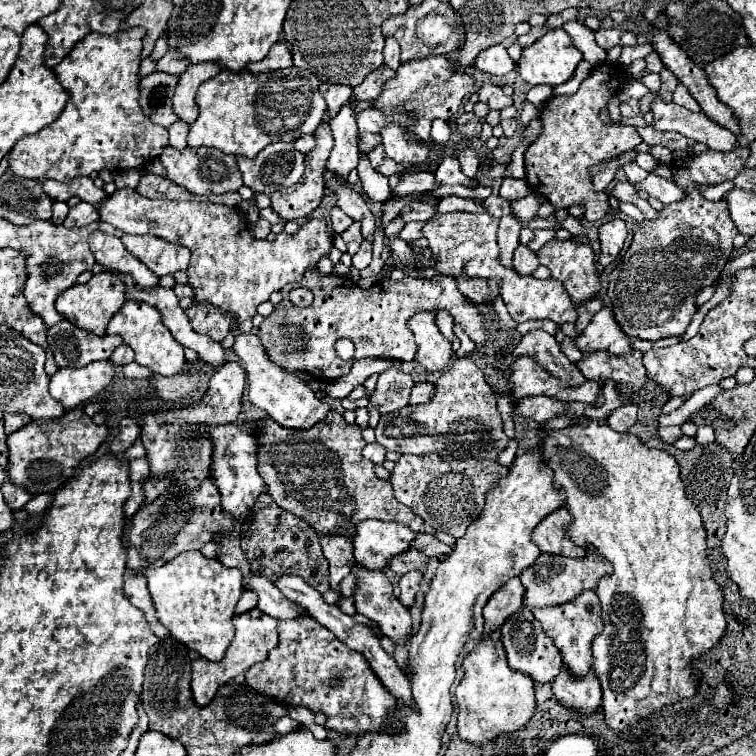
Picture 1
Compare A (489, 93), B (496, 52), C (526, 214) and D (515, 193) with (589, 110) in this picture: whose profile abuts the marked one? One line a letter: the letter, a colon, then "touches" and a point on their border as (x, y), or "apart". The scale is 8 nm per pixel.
A: apart
B: apart
C: touches (538, 195)
D: touches (528, 185)

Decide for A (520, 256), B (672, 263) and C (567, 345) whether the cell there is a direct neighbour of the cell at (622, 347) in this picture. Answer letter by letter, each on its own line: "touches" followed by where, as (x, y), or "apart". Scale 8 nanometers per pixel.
A: apart
B: touches (618, 323)
C: touches (577, 346)

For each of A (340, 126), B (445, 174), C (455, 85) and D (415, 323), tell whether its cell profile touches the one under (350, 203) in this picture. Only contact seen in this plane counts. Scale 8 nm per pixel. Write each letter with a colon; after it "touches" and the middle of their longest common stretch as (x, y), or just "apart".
A: touches (334, 176)
B: apart
C: apart
D: apart

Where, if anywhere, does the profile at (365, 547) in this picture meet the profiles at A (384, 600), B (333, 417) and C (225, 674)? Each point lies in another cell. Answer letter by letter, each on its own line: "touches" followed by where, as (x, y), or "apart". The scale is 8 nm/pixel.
A: touches (367, 568)
B: touches (384, 520)
C: apart

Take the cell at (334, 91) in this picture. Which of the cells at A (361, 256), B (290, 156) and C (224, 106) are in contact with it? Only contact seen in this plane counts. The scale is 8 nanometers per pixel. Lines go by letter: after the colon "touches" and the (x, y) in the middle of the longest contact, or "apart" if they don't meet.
A: apart
B: apart
C: touches (323, 98)

